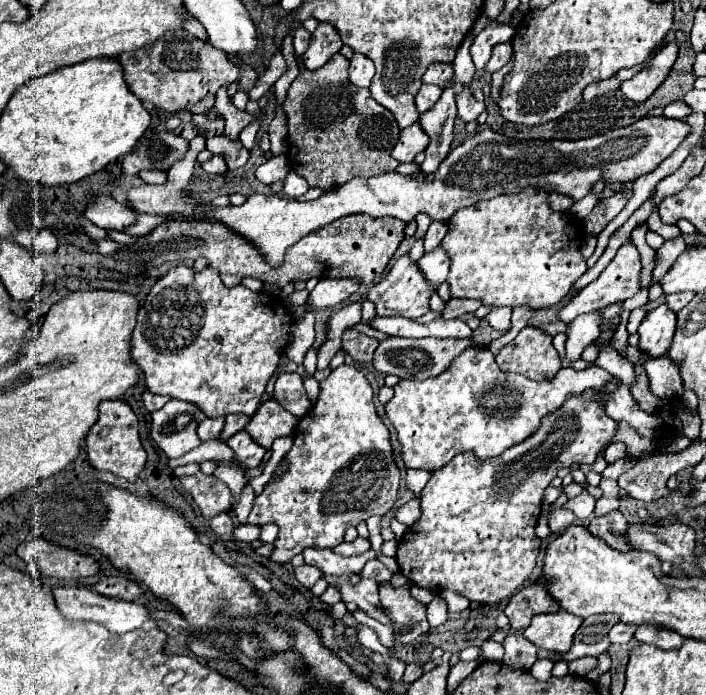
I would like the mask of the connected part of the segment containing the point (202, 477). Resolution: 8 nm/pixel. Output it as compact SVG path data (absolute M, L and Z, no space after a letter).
M199 471L197 475L181 477L181 483L185 491L191 493L205 519L213 519L215 513L223 513L229 509L229 487L217 477Z

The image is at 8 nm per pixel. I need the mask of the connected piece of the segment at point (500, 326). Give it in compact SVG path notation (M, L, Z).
M493 307L485 315L485 321L497 331L507 331L511 327L511 314L512 309L509 307Z

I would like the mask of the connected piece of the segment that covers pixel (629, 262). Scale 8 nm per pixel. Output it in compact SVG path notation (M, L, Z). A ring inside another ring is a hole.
M627 241L623 247L619 247L617 255L613 257L613 261L607 265L607 269L599 275L597 281L593 281L591 285L587 285L585 289L581 289L577 295L573 295L557 313L557 319L563 323L571 323L577 315L583 313L591 313L597 309L603 309L611 303L619 303L625 301L629 297L633 297L639 291L639 273L641 273L641 259L639 259L639 251L637 247Z

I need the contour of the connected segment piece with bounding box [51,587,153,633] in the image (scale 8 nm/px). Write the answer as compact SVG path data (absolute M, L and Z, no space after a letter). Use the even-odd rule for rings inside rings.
M53 587L53 597L57 607L67 619L73 621L93 621L99 625L105 625L113 633L127 633L133 629L147 627L153 623L149 609L141 603L123 603L123 601L109 601L109 597L97 597L91 589L87 587Z

